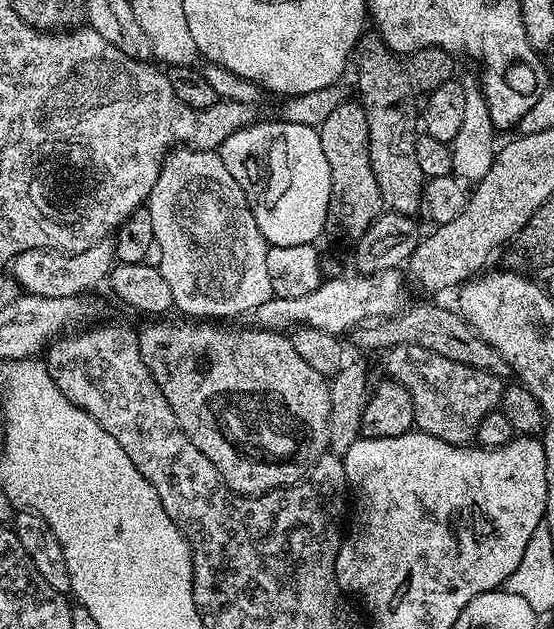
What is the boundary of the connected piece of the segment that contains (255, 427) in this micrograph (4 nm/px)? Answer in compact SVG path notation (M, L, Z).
M152 319L149 325L139 326L136 342L142 363L146 363L146 371L158 383L162 395L166 395L166 403L170 403L170 411L178 419L186 439L214 463L218 475L228 485L233 493L241 497L260 497L275 489L285 489L288 485L297 485L299 481L305 480L312 470L316 460L323 457L328 449L328 424L330 423L330 387L329 378L324 377L310 363L302 360L302 355L294 351L291 340L283 332L271 329L258 329L255 327L243 327L239 329L236 323L184 323L188 325L171 325L168 319Z

